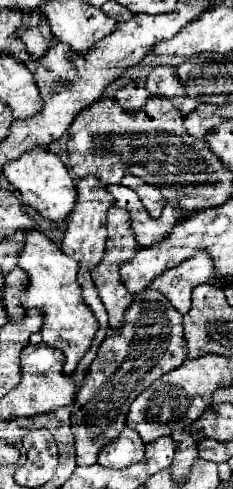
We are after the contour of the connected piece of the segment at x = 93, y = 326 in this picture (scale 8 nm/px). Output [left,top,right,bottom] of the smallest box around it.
[17,229,99,375]

